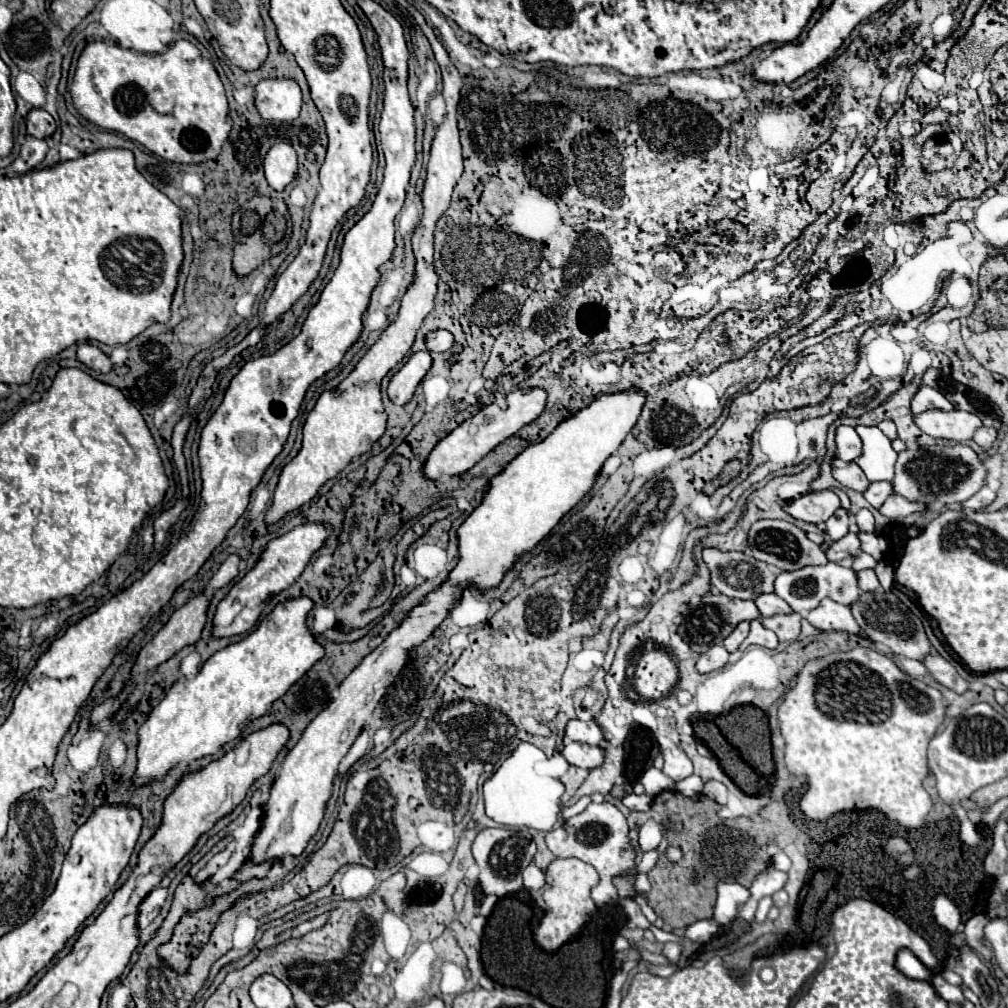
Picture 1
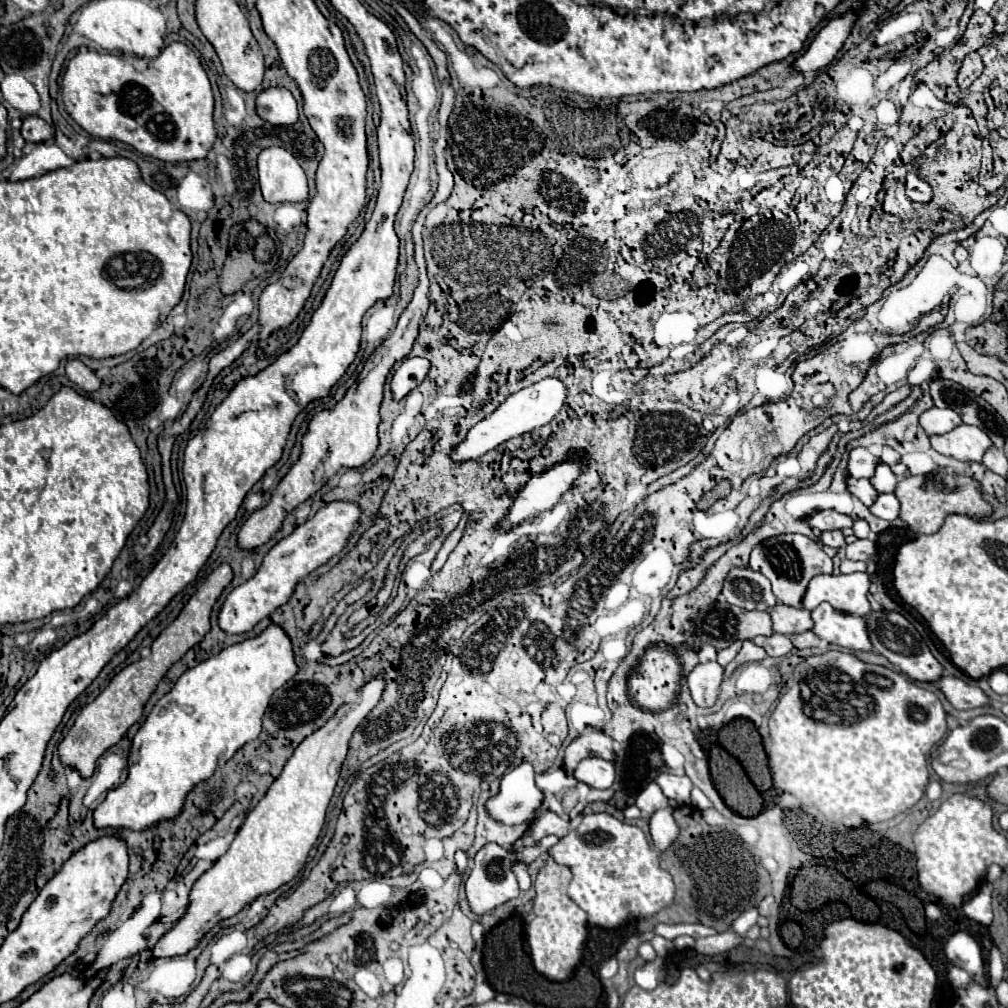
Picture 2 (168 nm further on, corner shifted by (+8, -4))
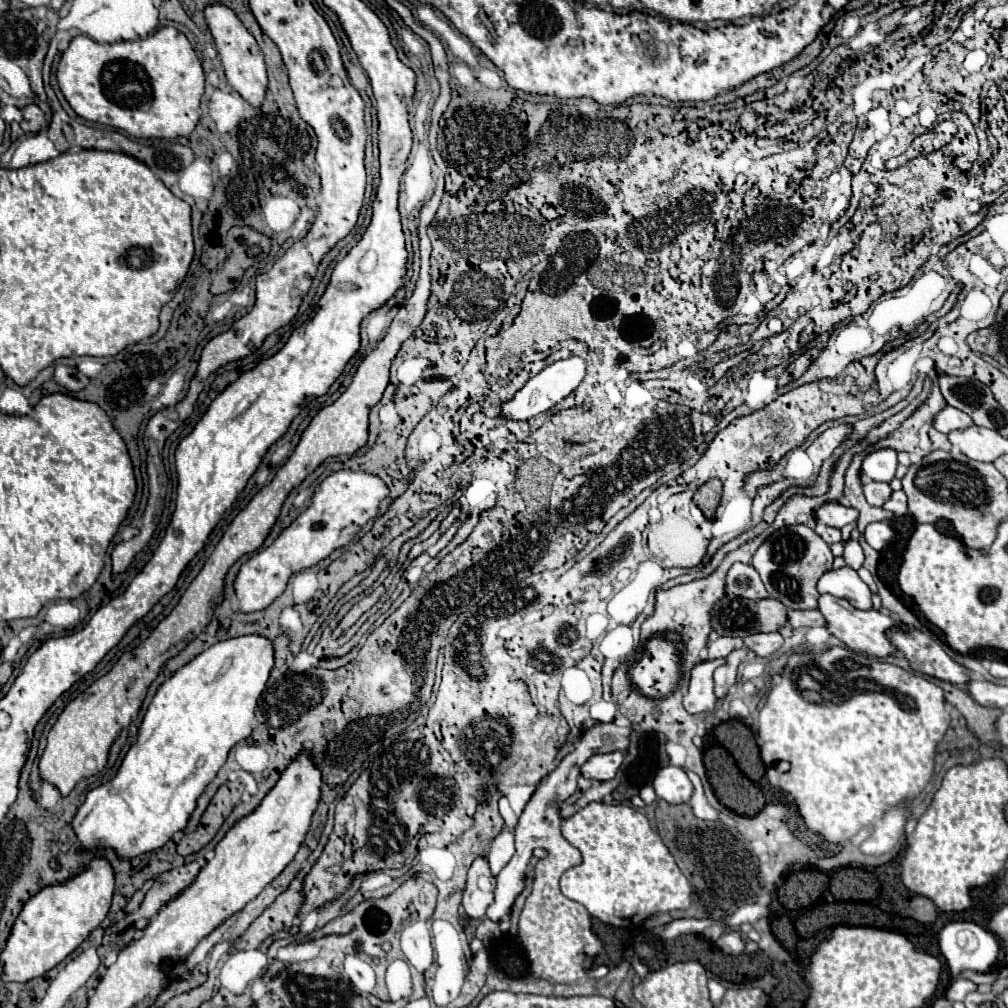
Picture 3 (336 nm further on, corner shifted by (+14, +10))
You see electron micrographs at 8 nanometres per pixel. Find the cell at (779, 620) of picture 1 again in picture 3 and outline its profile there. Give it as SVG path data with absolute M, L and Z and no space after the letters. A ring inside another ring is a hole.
M776 631L776 633L752 633L752 635L746 635L744 637L744 643L746 647L750 647L758 657L768 657L772 653L776 653L782 643L784 643L784 637Z

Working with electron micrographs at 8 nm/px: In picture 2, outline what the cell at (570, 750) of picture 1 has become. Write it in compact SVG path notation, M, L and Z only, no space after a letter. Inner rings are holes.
M588 757L578 765L578 769L574 771L574 777L594 789L608 789L614 783L616 769L614 769L614 763L610 761Z

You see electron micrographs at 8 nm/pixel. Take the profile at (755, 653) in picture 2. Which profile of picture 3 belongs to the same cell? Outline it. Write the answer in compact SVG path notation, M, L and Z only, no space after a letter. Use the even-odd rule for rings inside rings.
M742 647L742 649L734 649L728 657L726 657L726 663L720 665L716 671L714 671L714 683L716 683L716 695L718 697L724 697L728 693L728 689L732 689L736 685L736 671L738 671L738 665L740 661L744 659L744 655L750 653L748 647Z

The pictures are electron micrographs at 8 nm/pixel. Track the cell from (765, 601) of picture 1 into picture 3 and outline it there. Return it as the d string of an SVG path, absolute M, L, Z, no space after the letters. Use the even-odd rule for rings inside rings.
M788 609L788 621L790 627L812 627L812 625L824 625L824 617L818 609Z

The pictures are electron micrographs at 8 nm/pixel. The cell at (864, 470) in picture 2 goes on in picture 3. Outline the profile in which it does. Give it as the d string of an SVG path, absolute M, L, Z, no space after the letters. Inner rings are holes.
M876 449L864 455L862 459L862 471L874 481L884 481L888 483L894 477L898 459L894 449Z

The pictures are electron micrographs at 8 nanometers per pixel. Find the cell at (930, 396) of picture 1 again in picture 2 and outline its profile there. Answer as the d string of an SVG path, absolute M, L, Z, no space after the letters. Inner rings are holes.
M932 407L928 411L924 411L920 415L920 425L924 427L924 431L932 437L932 435L946 435L948 431L952 431L954 427L962 425L962 419L956 411L952 409L938 409Z

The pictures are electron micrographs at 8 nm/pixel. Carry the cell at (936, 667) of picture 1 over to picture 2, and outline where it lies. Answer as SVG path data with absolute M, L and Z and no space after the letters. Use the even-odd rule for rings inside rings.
M942 677L940 689L956 709L974 709L974 707L992 705L988 695L980 687L968 685L956 677Z

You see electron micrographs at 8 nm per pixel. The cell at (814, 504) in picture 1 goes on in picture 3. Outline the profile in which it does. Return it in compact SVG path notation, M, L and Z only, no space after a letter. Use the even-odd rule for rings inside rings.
M824 503L824 505L816 511L816 517L818 517L818 521L824 523L824 525L842 529L842 527L848 525L848 523L856 523L858 511L856 511L854 507L846 507L846 505L840 505L840 503Z

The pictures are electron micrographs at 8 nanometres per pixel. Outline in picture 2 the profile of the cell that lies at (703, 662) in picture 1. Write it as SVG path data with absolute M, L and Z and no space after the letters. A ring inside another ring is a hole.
M700 663L688 675L688 689L698 707L712 707L720 693L720 683L724 679L724 669L716 663Z

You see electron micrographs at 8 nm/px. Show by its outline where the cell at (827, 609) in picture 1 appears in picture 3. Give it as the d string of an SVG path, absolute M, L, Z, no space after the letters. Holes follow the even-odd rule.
M820 595L818 609L820 609L820 613L826 619L826 629L832 635L836 635L840 641L844 641L852 651L862 651L862 653L876 655L876 657L886 657L890 653L894 653L894 647L886 639L886 631L896 623L892 617L882 615L876 609L868 609L868 611L856 609L848 601L832 597L832 595Z

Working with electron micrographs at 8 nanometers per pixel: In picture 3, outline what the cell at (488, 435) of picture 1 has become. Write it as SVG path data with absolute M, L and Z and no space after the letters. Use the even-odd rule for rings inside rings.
M580 357L562 359L562 361L556 361L548 367L544 367L540 373L536 373L532 379L528 379L526 385L522 389L518 389L512 399L508 399L500 405L500 417L508 419L508 421L522 421L522 419L530 419L538 413L548 411L550 407L554 407L558 401L568 397L578 387L584 373L586 373L586 367Z

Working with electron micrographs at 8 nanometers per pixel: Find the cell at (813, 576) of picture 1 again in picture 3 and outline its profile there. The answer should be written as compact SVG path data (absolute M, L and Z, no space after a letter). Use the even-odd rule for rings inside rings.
M852 567L830 569L824 573L818 581L818 591L848 599L856 609L872 609L872 593Z

